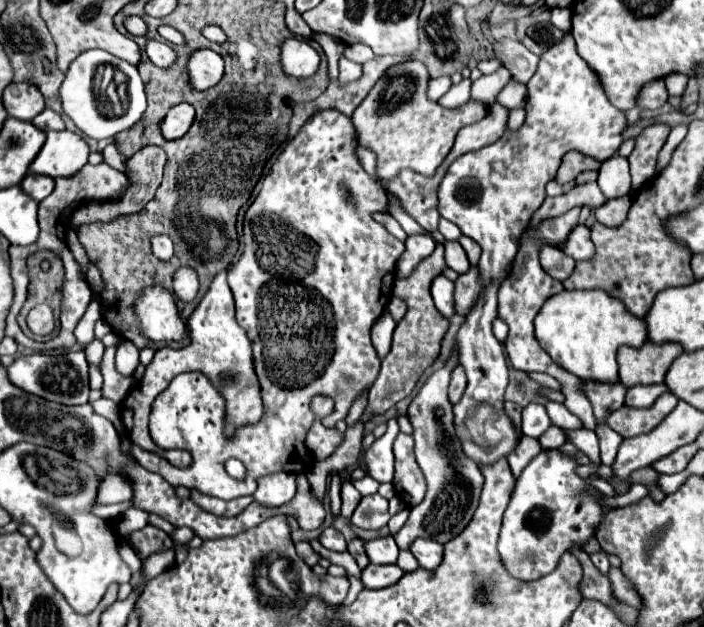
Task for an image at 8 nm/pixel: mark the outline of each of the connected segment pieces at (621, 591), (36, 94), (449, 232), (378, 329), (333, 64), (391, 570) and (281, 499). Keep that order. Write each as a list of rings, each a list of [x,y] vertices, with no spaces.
[[[615,566],[609,568],[609,582],[611,582],[611,590],[615,600],[629,604],[629,606],[637,606],[637,594],[633,594],[633,590],[629,590],[629,582],[625,582],[625,578],[621,578],[621,570],[617,570]]]
[[[9,84],[3,94],[3,104],[9,116],[17,120],[33,120],[45,110],[43,94],[33,84]]]
[[[441,218],[441,222],[439,222],[439,232],[445,236],[445,240],[457,240],[461,236],[461,230],[455,224],[447,222],[445,218]]]
[[[383,312],[377,322],[373,324],[373,330],[371,330],[371,338],[373,338],[373,346],[379,354],[379,358],[385,358],[389,348],[391,348],[391,336],[393,336],[393,330],[395,330],[397,322],[393,320],[393,316],[389,312]]]
[[[313,34],[311,40],[315,40],[315,42],[321,44],[323,52],[329,58],[329,78],[331,80],[337,80],[337,76],[339,76],[339,58],[343,58],[345,44],[341,44],[341,40],[331,38],[327,34]]]
[[[369,564],[361,578],[363,578],[363,584],[365,588],[387,588],[387,586],[393,586],[401,580],[405,572],[397,566],[397,564],[387,564],[387,566],[377,566],[377,564]]]
[[[271,474],[269,478],[261,478],[259,490],[253,494],[253,500],[273,508],[273,506],[285,506],[293,496],[295,496],[295,476]]]

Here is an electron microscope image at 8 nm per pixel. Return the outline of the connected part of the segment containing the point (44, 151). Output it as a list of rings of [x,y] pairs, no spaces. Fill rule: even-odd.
[[[69,130],[47,132],[47,140],[29,170],[51,178],[73,176],[87,164],[87,156],[89,146],[79,134]]]

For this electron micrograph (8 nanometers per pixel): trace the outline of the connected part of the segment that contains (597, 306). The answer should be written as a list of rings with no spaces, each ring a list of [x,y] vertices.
[[[563,290],[549,298],[535,318],[535,336],[541,348],[553,358],[555,364],[579,378],[597,378],[597,382],[617,382],[617,348],[627,344],[639,348],[647,340],[647,324],[643,318],[631,314],[621,300],[609,296],[605,290]]]

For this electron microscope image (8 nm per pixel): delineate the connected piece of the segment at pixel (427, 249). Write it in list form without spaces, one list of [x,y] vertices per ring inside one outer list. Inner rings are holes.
[[[409,236],[405,242],[405,252],[401,254],[397,263],[398,278],[409,276],[421,260],[433,254],[433,250],[435,242],[431,236]]]

